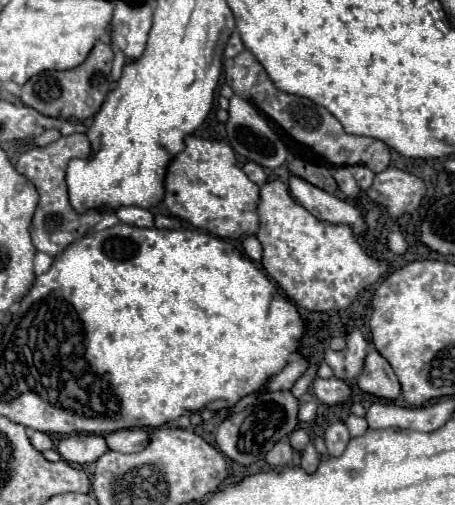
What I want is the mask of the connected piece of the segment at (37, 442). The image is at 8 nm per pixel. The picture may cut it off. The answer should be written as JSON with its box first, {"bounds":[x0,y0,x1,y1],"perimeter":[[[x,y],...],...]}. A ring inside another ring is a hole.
{"bounds":[28,430,52,450],"perimeter":[[[32,430],[32,432],[28,432],[28,434],[30,434],[30,442],[32,442],[32,446],[34,446],[36,450],[48,450],[48,448],[52,448],[52,440],[50,440],[48,434],[36,432],[36,430]]]}

